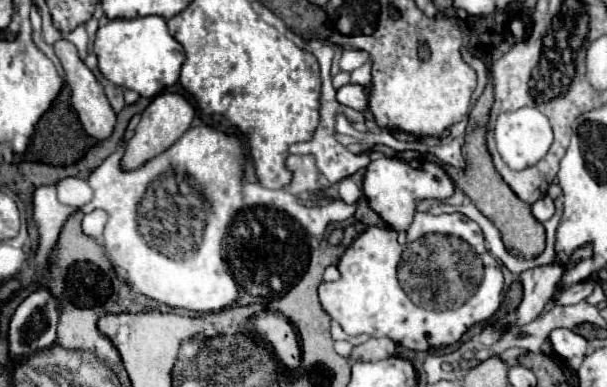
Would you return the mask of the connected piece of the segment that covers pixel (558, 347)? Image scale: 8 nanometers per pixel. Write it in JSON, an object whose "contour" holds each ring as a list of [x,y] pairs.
{"contour":[[[555,329],[555,331],[551,331],[549,339],[551,339],[551,345],[553,345],[555,353],[561,355],[563,359],[567,359],[567,361],[572,359],[569,366],[577,371],[583,361],[579,357],[583,357],[587,353],[587,347],[589,347],[587,341],[581,335],[573,333],[571,329]]]}

